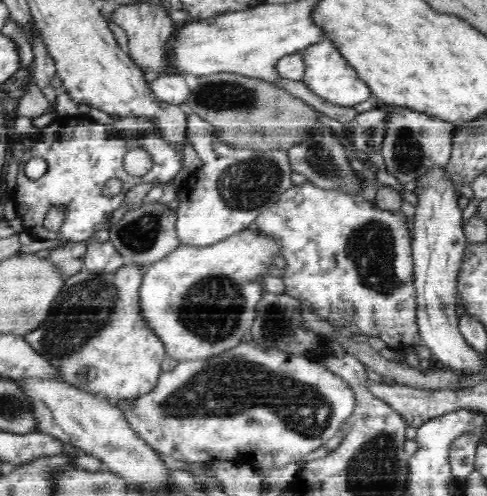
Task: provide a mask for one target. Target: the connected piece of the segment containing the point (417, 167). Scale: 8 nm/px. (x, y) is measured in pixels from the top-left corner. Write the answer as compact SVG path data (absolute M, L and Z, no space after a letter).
M393 106L393 111L388 112L386 107L386 113L388 113L388 126L386 126L386 134L384 134L384 142L382 142L381 153L384 158L384 166L387 168L387 172L392 174L394 178L400 183L404 184L407 187L410 187L412 184L416 184L416 180L420 178L422 174L425 174L426 171L432 170L433 167L446 167L449 163L449 158L451 157L451 144L453 141L453 130L454 126L451 122L446 122L445 120L440 120L439 118L434 118L433 116L428 116L424 114L423 111L410 110L406 106Z

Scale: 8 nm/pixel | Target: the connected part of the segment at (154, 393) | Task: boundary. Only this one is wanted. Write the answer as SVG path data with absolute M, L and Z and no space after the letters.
M240 344L222 354L213 355L212 358L180 360L178 366L170 372L162 371L158 382L149 394L144 394L135 400L132 407L124 412L128 424L134 432L159 454L169 456L184 462L208 462L208 460L227 460L252 465L255 468L273 469L282 468L290 462L297 462L304 456L310 456L317 448L324 445L336 434L340 427L351 417L356 410L356 396L352 387L338 374L328 370L325 365L315 360L304 358L302 354L291 354L290 351L270 350L250 344Z

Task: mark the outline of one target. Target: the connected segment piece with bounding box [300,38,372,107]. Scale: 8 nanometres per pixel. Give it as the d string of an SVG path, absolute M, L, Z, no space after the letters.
M328 38L304 48L300 55L305 63L304 78L301 82L308 85L308 89L312 90L312 93L320 97L321 100L328 101L333 105L351 107L370 98L372 94L370 87L364 84L356 70L348 65L348 62L342 57L342 53Z

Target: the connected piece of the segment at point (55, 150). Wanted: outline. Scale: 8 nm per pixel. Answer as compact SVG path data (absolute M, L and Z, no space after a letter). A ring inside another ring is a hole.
M74 115L62 118L58 116L40 130L36 139L34 146L25 149L19 160L16 186L11 193L11 198L18 208L16 216L22 220L24 231L34 240L63 238L74 243L87 240L94 235L96 224L111 218L111 214L122 204L130 188L143 182L168 183L183 167L180 149L172 148L160 134L123 135L113 128L112 124L100 125L94 119L79 122ZM133 148L146 149L154 161L154 166L142 176L128 174L123 167L124 155ZM30 158L43 158L47 162L47 171L37 180L24 174L24 166ZM112 178L122 180L123 189L115 196L105 196L102 190ZM56 205L65 206L67 215L59 232L54 233L45 229L42 224L48 210Z

